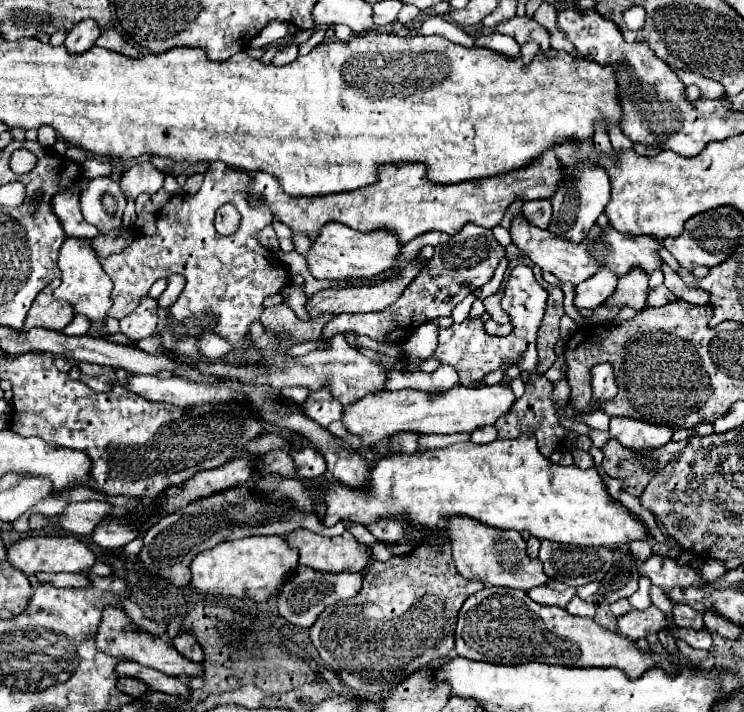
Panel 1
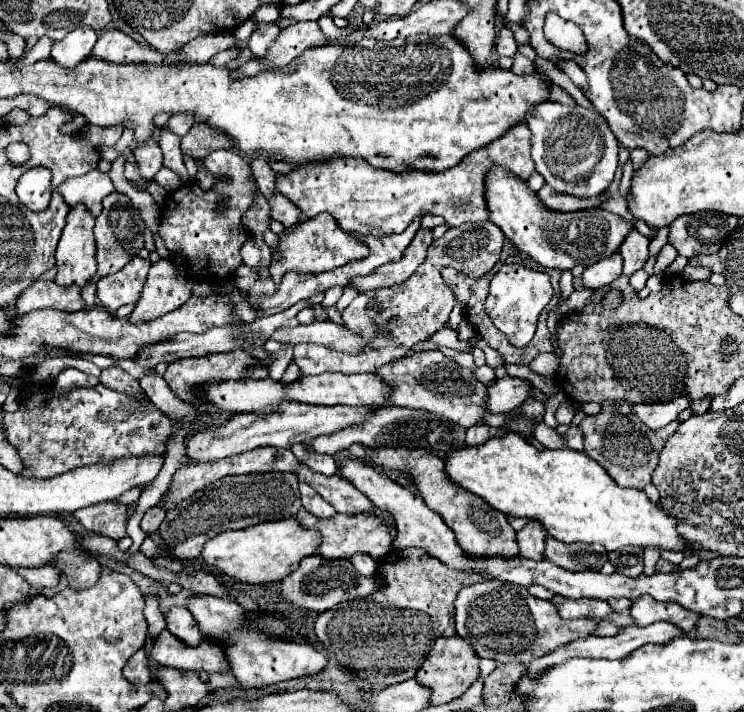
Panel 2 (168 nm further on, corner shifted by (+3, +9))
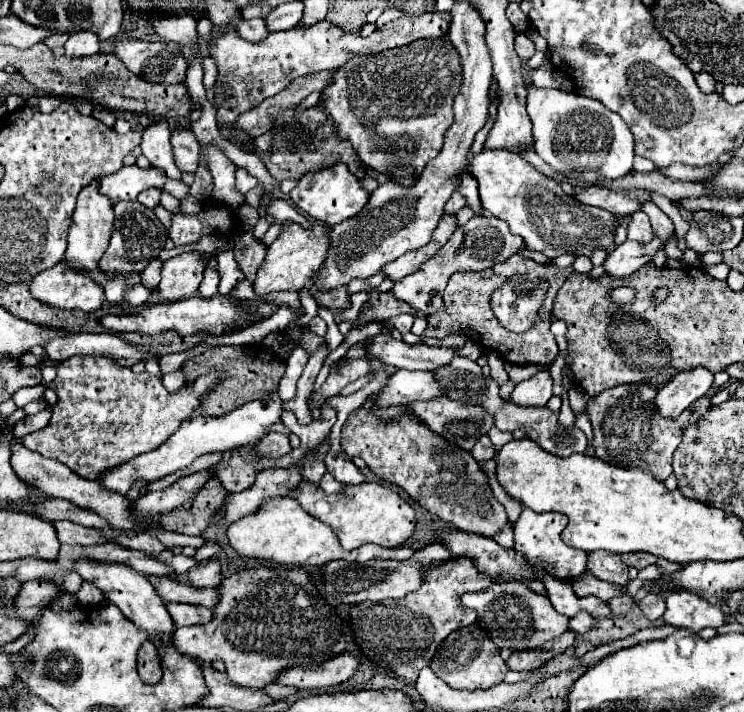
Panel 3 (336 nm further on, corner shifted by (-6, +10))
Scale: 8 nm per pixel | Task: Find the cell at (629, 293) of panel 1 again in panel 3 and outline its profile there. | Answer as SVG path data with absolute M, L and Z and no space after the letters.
M634 212L632 214L632 222L628 226L628 240L634 240L634 242L652 242L654 240L654 232L652 232L652 226L650 226L650 220L644 212Z

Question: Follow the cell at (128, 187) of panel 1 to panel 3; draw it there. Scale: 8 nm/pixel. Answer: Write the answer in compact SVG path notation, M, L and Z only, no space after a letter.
M154 120L142 136L140 142L142 154L150 160L150 164L158 170L164 170L168 178L180 178L180 170L174 162L172 144L170 144L170 128L166 120Z

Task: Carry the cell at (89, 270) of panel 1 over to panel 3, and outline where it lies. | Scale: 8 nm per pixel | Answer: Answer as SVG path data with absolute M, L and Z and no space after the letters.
M92 182L82 188L78 194L78 204L72 214L72 224L68 228L68 248L66 248L66 264L72 270L78 272L92 272L98 266L98 260L102 258L104 250L108 248L110 232L112 232L112 222L114 222L114 212L112 212L112 202L104 194L98 192L98 182Z

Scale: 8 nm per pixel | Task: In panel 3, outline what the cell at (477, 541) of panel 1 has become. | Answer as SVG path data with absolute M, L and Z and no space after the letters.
M366 400L342 426L340 442L350 458L364 458L378 478L404 488L428 512L440 516L458 530L494 538L510 524L504 506L494 498L486 474L470 452L446 442L438 434L432 434L422 422L418 422L418 418L410 418L408 414L398 420L378 422L378 418L370 414L372 406L374 404Z

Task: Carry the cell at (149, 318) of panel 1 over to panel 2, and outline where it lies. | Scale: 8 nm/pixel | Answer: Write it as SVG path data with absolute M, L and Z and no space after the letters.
M159 259L151 265L141 299L131 313L133 323L143 323L147 319L161 317L175 311L191 297L193 277L191 273L179 273L169 259Z

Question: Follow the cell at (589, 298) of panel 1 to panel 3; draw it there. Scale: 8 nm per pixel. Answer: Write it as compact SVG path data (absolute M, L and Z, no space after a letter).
M654 238L650 244L638 244L638 242L630 242L626 240L624 244L616 246L606 262L604 262L604 270L608 276L614 278L626 278L630 274L634 274L640 266L644 266L648 260L652 260L654 252L658 248L662 248L666 242Z

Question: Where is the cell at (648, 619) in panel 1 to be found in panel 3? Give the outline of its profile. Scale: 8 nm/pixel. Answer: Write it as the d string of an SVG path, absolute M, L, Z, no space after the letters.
M674 590L666 596L664 624L674 628L688 628L700 632L704 628L720 628L724 624L724 612L720 606L686 590Z

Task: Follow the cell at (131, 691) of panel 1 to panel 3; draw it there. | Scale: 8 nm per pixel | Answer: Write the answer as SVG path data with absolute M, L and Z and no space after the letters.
M148 640L138 650L138 674L146 684L156 684L162 678L160 658L154 644Z

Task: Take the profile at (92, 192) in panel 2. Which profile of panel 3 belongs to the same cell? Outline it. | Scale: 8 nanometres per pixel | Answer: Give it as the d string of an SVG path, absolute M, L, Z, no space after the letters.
M136 164L134 166L124 166L114 174L100 176L98 184L104 196L108 196L114 204L120 200L136 200L136 196L150 188L162 188L166 182L166 174L158 168L148 168L142 170Z

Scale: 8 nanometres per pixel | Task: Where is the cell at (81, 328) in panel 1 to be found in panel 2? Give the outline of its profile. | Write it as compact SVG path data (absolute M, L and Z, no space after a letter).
M113 193L113 195L107 195L103 199L103 213L97 217L97 223L95 223L95 241L97 241L97 271L95 275L89 279L89 285L83 289L83 299L85 299L85 305L87 307L93 307L95 303L95 297L93 297L93 291L95 291L95 283L105 277L105 275L111 275L111 273L117 273L119 269L123 269L135 255L139 255L139 251L143 249L143 243L145 243L145 223L139 215L137 209L131 207L131 201L127 195L123 193Z

